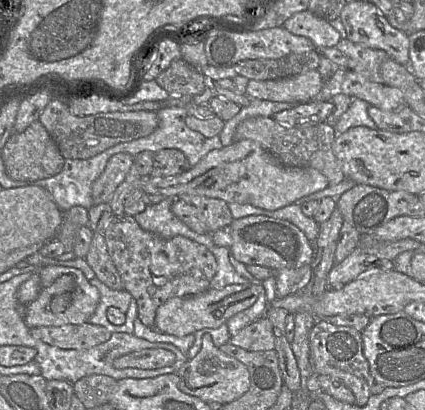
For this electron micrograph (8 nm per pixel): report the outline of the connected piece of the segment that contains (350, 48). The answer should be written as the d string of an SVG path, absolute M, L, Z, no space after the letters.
M347 38L341 39L335 47L348 58L347 69L363 75L372 82L383 83L380 66L390 58L385 51L353 43Z

